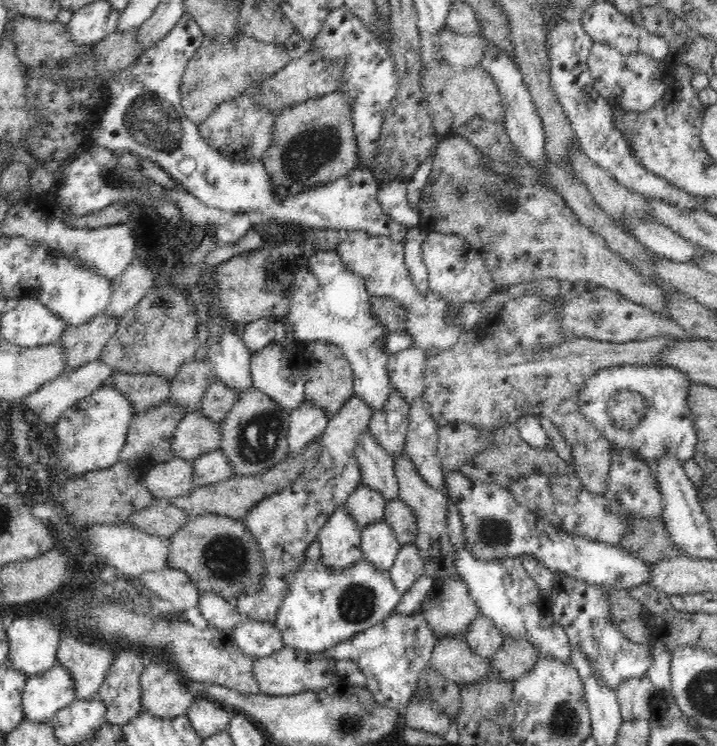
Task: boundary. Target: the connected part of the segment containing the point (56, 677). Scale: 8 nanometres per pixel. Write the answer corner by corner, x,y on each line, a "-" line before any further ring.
58,662
45,673
27,677
22,693
26,719
32,722
46,722
74,701
74,677

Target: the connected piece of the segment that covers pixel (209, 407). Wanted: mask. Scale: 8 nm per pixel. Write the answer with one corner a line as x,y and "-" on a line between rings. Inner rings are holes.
217,378
206,390
200,410
203,416
220,423
221,420
226,419
226,414
230,413
238,398
238,390
224,385

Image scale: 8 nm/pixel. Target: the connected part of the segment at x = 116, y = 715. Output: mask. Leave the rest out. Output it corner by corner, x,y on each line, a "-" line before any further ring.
134,647
116,649
115,659
112,661
108,674
100,687
98,699
106,705
106,722
113,725
125,725
132,718
138,716
142,708
141,674
144,670
144,653

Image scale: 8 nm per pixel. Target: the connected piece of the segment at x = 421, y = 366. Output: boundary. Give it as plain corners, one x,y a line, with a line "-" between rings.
420,348
389,354
386,368
391,385
410,404
425,392
426,355

